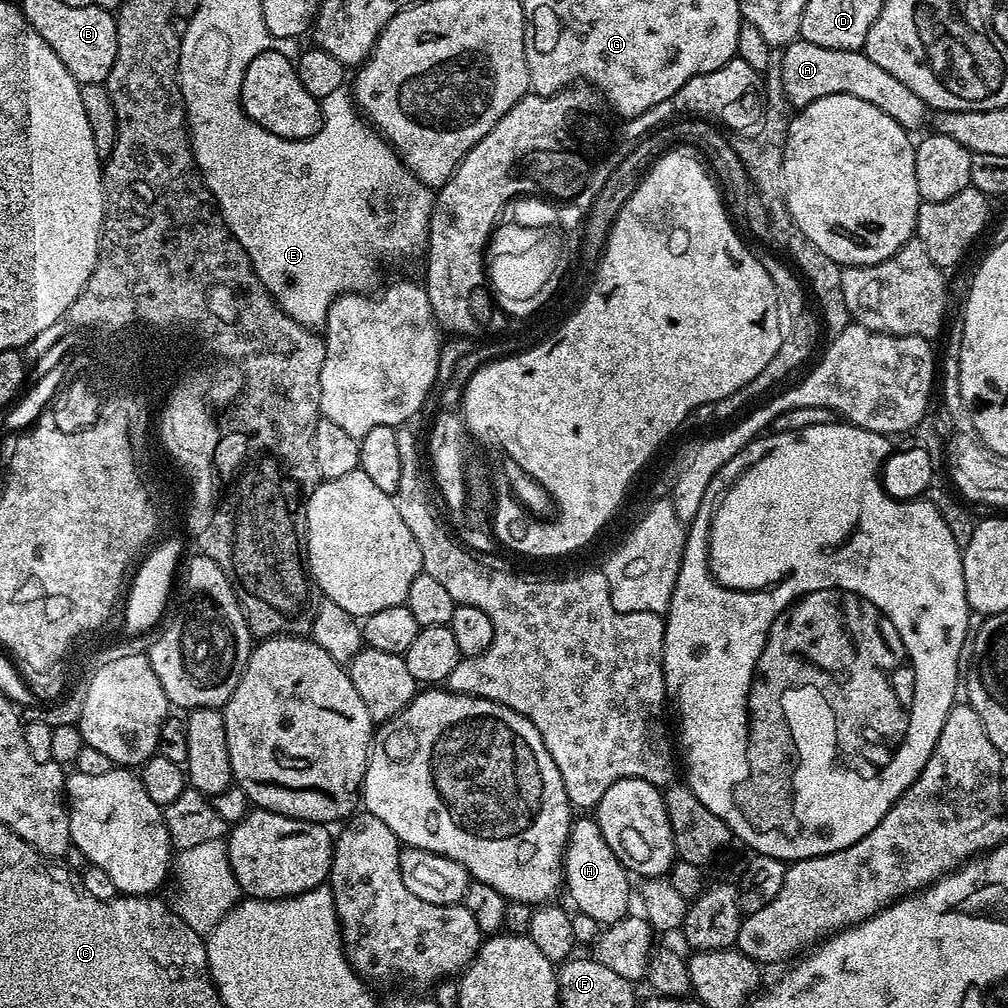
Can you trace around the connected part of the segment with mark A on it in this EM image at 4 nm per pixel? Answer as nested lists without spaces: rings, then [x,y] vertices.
[[[797,38],[794,43],[783,49],[781,56],[784,57],[781,60],[779,57],[778,71],[784,87],[784,99],[789,105],[793,104],[793,109],[805,108],[810,102],[814,102],[818,98],[826,98],[830,94],[850,94],[854,98],[862,98],[862,102],[870,102],[870,106],[878,106],[878,110],[890,114],[890,118],[894,118],[894,122],[898,122],[898,126],[902,126],[909,134],[916,134],[916,131],[928,120],[930,109],[924,100],[918,98],[918,94],[910,86],[906,86],[906,82],[898,82],[898,78],[894,78],[894,74],[886,74],[886,70],[882,70],[882,66],[878,66],[878,62],[870,62],[870,58],[862,50],[854,52],[834,50],[826,46],[814,46],[814,42],[806,42]]]

